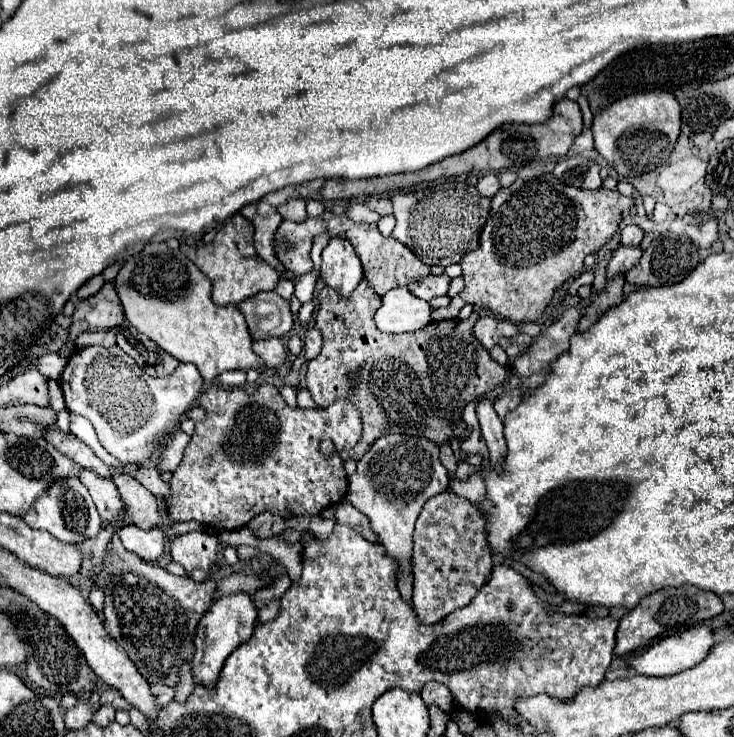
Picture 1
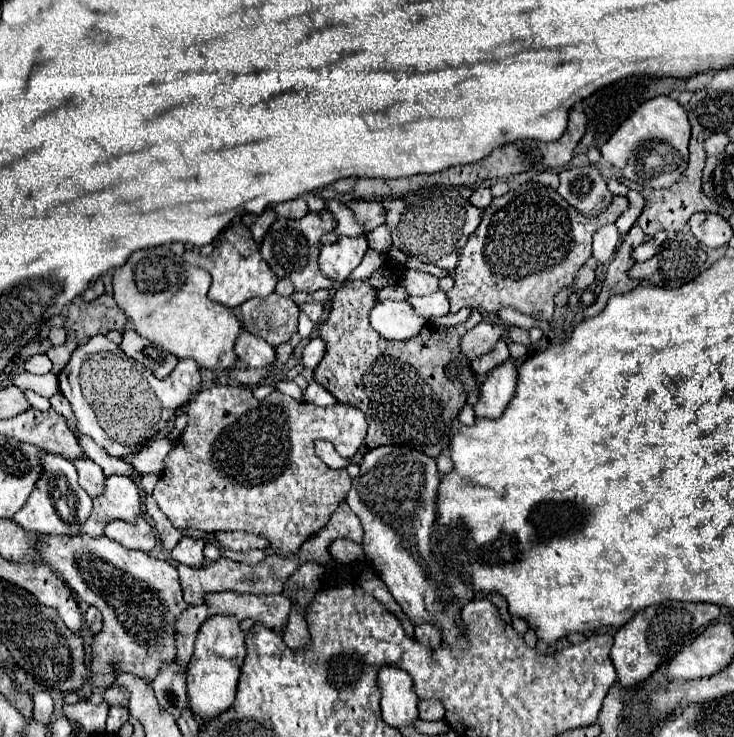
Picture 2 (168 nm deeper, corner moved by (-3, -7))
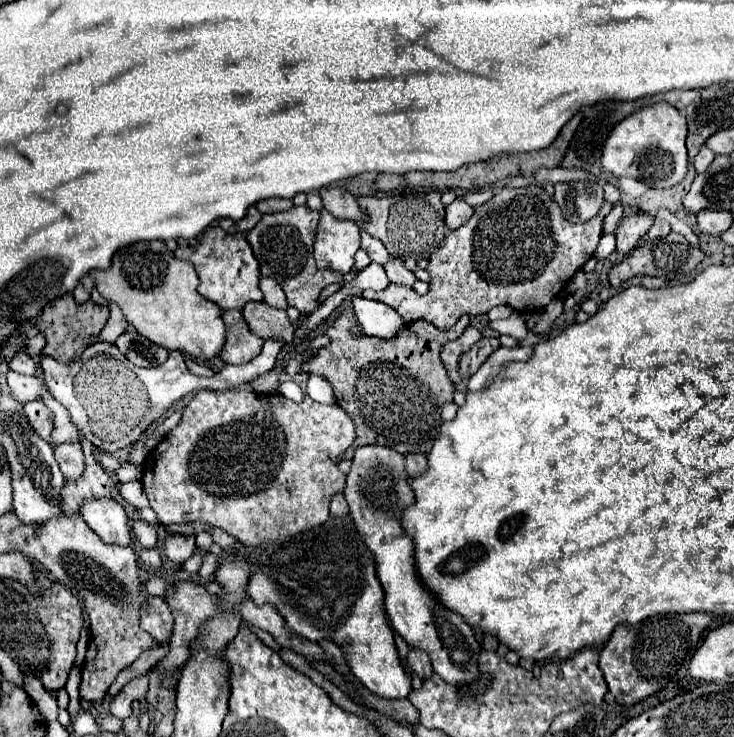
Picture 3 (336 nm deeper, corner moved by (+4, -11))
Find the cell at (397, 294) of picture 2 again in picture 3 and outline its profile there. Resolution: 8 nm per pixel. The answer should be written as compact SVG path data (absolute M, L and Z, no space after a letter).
M503 187L499 193L495 193L487 203L475 207L473 217L459 229L453 229L447 233L447 239L443 239L441 247L431 255L429 259L429 293L419 295L413 289L399 287L391 283L383 291L363 291L365 299L381 301L389 307L393 307L405 323L415 319L427 319L437 329L449 329L463 313L467 315L483 315L495 305L507 305L519 313L541 311L551 299L555 299L569 279L593 257L595 247L603 235L603 219L613 209L613 203L605 201L599 215L587 223L571 223L561 215L559 205L553 201L551 195L547 195L541 187L521 187L521 189L509 189Z

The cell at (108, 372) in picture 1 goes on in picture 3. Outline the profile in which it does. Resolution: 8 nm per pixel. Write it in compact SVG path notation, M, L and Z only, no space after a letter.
M267 339L259 357L249 365L225 365L212 377L193 375L185 365L183 353L179 351L169 351L169 359L159 367L139 369L115 345L105 341L93 343L79 359L69 365L41 355L41 369L45 387L61 405L65 405L71 415L71 423L79 429L79 433L99 451L115 453L119 449L131 447L151 427L153 421L161 419L169 411L173 401L179 401L187 393L202 389L233 389L269 373L275 367L281 347L283 341Z

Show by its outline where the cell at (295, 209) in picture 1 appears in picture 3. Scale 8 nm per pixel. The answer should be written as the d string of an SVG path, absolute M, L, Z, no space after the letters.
M265 199L263 203L257 203L255 205L261 213L281 213L281 211L287 211L293 207L293 201L291 199Z

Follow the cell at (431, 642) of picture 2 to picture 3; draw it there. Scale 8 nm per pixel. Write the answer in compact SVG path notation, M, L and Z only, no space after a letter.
M413 647L411 653L409 653L409 657L407 657L407 661L409 661L411 669L413 669L421 679L427 679L427 677L433 673L433 669L431 669L431 659L429 659L427 651L423 651L423 649Z

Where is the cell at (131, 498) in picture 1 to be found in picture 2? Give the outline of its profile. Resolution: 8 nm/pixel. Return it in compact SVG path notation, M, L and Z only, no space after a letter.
M110 475L106 477L106 489L102 495L92 499L94 509L90 519L82 525L82 533L92 537L100 537L106 523L112 519L122 519L134 523L134 517L140 515L140 491L136 483L126 475Z

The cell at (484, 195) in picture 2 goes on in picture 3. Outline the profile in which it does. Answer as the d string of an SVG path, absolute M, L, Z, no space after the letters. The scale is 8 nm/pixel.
M457 197L451 205L447 205L445 211L447 211L445 219L447 219L447 227L449 227L449 229L461 227L461 225L467 223L469 217L473 215L473 207L471 207L469 203L465 203L461 197Z

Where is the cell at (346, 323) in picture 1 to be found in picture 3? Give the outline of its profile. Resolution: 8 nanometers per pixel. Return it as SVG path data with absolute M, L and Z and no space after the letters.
M343 309L339 317L329 325L325 335L331 343L317 351L313 359L305 363L305 371L325 377L335 393L337 405L353 419L357 439L341 459L351 459L357 447L383 445L403 455L429 453L439 437L439 409L453 401L455 385L447 375L447 369L439 357L441 347L447 341L457 339L469 317L463 315L451 329L441 331L425 319L407 323L405 329L389 341L355 335L353 309Z

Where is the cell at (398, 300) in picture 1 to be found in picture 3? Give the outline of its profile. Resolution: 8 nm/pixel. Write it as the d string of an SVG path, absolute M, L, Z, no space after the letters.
M353 297L353 309L357 321L365 335L373 335L379 339L393 339L405 327L405 321L391 307L379 301L369 301L363 297Z

